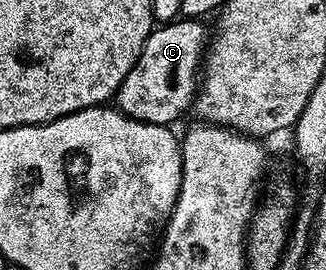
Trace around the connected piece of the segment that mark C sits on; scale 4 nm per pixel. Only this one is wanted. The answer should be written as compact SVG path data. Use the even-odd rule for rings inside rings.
M182 17L154 28L143 44L143 52L116 92L116 109L140 122L172 127L173 121L184 110L188 111L197 97L199 71L207 53L207 30L205 34L203 23Z

